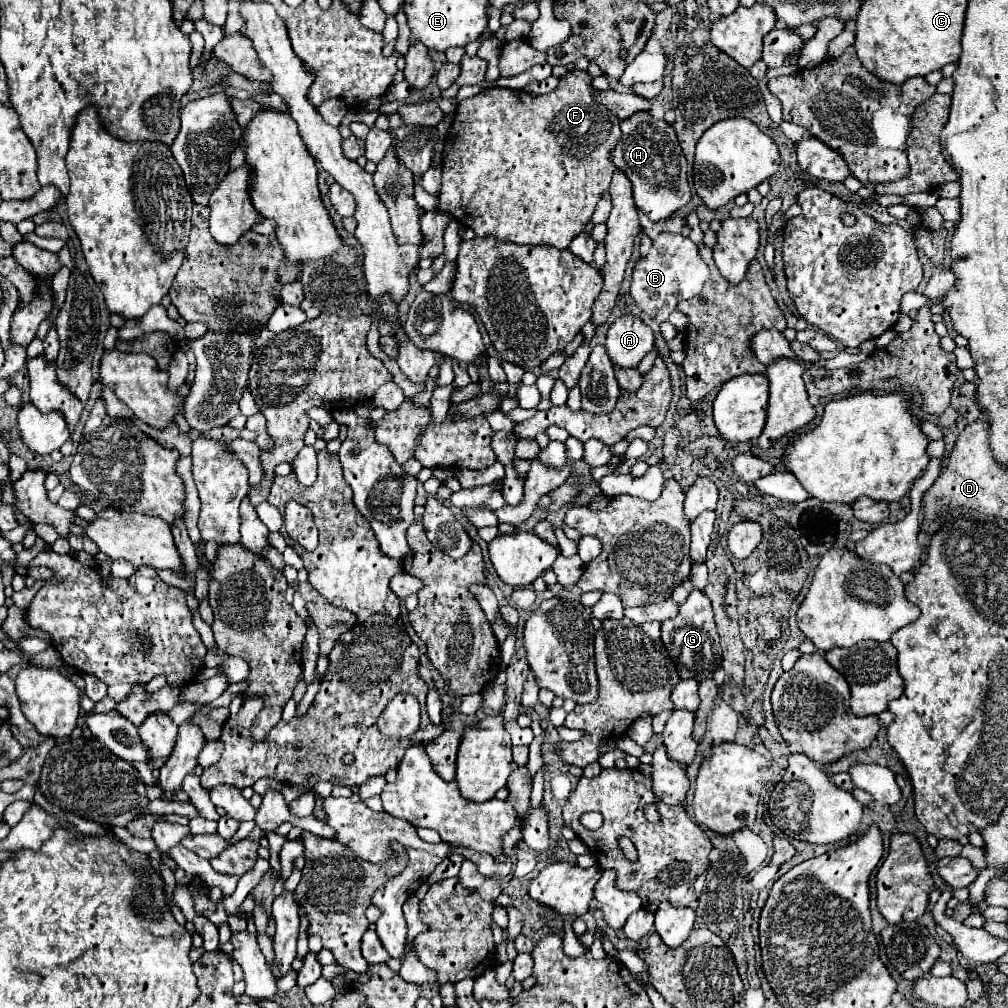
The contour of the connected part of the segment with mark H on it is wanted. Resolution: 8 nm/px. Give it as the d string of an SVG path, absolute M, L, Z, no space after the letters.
M635 113L633 117L625 119L621 125L621 139L619 145L613 149L611 159L617 169L621 169L629 181L633 183L633 197L637 207L651 219L651 221L663 221L669 219L675 211L685 207L691 201L691 187L687 181L687 159L683 151L679 149L679 141L675 137L675 131L671 125L667 125L663 119L657 121L651 113Z

